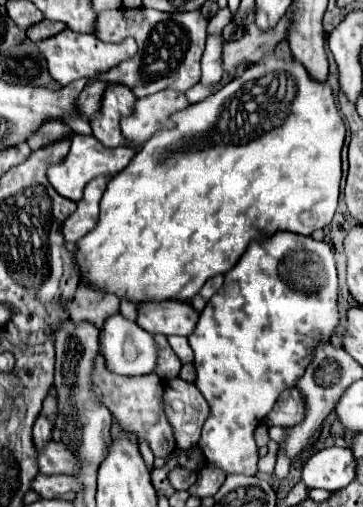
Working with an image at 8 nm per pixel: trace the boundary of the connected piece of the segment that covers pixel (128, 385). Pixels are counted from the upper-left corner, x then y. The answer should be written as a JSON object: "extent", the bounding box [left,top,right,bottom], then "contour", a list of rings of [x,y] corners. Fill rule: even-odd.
{"extent":[92,355,176,457],"contour":[[[96,355],[96,371],[92,371],[92,391],[96,391],[96,397],[112,411],[112,417],[118,421],[120,429],[138,439],[144,439],[150,445],[154,457],[166,457],[176,447],[174,431],[172,431],[172,425],[170,425],[170,421],[164,413],[164,405],[162,405],[164,389],[166,389],[166,383],[154,373],[138,375],[138,377],[112,375],[112,371],[108,371],[108,367],[104,367],[104,357]],[[112,379],[114,379],[114,387],[112,387]]]}

